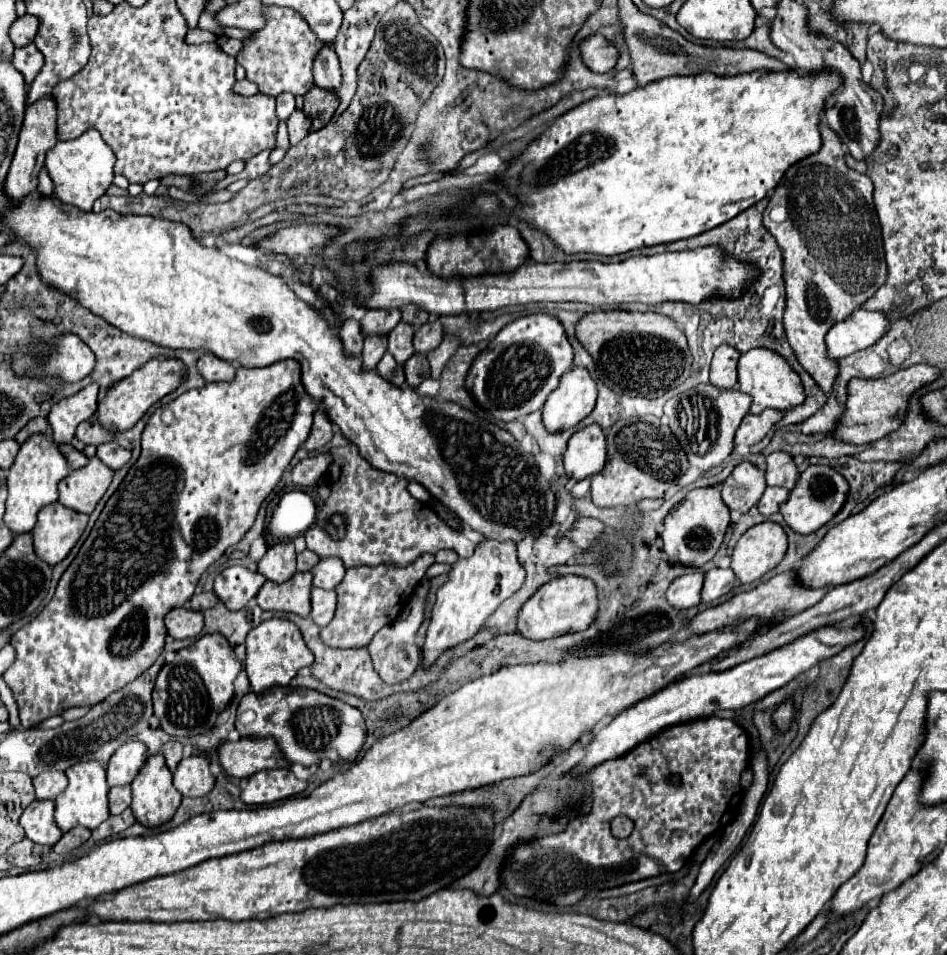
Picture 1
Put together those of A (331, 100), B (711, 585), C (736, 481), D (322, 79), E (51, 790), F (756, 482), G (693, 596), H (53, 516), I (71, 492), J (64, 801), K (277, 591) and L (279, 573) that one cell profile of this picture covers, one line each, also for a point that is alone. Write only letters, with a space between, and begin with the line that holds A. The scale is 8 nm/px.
A
B
C F
D
E
G
H
I
J
K
L

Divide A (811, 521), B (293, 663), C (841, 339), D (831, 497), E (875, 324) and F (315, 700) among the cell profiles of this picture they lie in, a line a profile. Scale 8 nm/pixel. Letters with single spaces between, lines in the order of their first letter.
A D
B
C E
F

